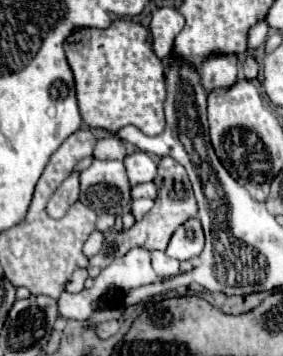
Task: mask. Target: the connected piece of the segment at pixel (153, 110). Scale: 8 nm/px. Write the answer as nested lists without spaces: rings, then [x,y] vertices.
[[[115,19],[107,29],[79,29],[71,33],[65,45],[67,61],[75,75],[81,117],[89,127],[117,133],[125,125],[135,125],[145,135],[163,133],[165,73],[143,25]]]

